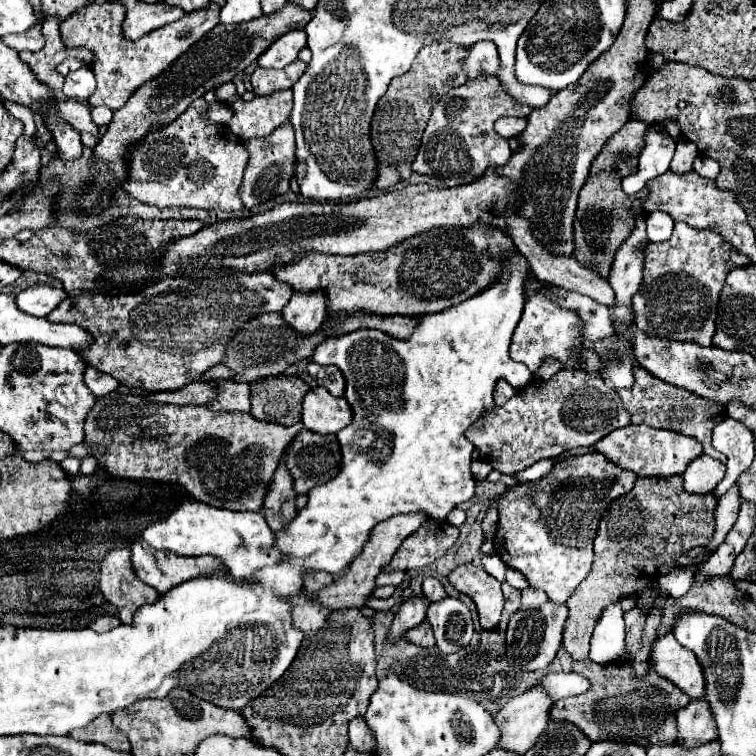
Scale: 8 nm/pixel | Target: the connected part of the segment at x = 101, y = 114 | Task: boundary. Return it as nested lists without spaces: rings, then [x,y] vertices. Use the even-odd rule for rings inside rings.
[[[95,106],[91,108],[91,116],[93,116],[93,122],[101,128],[101,126],[107,126],[113,118],[113,110],[109,110],[107,106]]]

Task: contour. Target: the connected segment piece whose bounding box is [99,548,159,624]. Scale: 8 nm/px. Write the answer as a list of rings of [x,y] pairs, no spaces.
[[[115,548],[103,558],[99,588],[119,610],[119,620],[123,624],[131,622],[137,608],[155,602],[159,596],[157,590],[135,578],[129,562],[129,548]]]

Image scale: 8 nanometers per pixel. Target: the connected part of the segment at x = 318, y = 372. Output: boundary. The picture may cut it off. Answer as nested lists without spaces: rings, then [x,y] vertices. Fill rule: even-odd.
[[[309,362],[307,370],[317,380],[319,386],[327,388],[333,396],[343,396],[343,392],[345,392],[345,380],[343,380],[341,370],[337,370],[335,366],[317,366],[313,362]]]

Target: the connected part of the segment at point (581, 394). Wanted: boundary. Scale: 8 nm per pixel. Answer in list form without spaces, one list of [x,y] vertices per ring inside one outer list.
[[[563,368],[557,374],[553,374],[551,380],[541,380],[535,376],[529,382],[529,386],[521,388],[503,406],[497,406],[495,410],[489,410],[483,416],[479,416],[477,422],[471,424],[471,428],[467,430],[465,436],[467,436],[467,440],[471,440],[475,444],[483,462],[489,462],[501,474],[511,476],[515,472],[529,468],[537,460],[555,458],[577,446],[591,446],[591,444],[599,442],[603,436],[607,436],[609,432],[629,426],[629,424],[631,424],[631,414],[623,408],[623,402],[621,402],[619,394],[615,392],[615,388],[601,382],[601,376],[589,376],[583,370]]]

